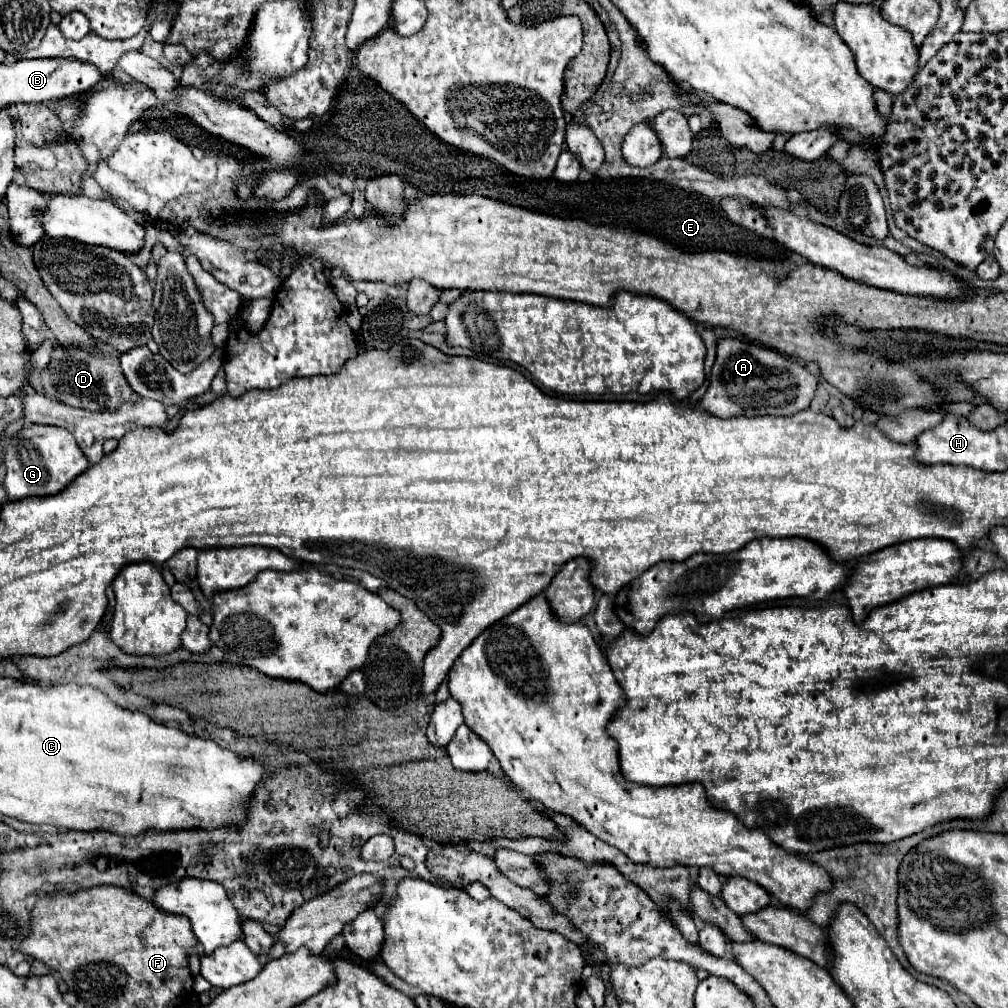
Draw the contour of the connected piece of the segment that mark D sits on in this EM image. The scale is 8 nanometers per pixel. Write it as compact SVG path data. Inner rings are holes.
M98 344L96 354L80 346L58 346L52 354L50 366L42 372L42 384L50 398L64 402L68 406L106 412L116 410L126 400L136 400L136 394L130 390L118 362L118 352L108 344Z

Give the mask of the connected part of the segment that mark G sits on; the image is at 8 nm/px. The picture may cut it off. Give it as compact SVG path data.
M24 426L6 446L4 454L6 478L4 488L10 500L20 500L28 496L52 496L62 492L80 472L84 472L90 462L84 458L82 450L76 446L72 434L56 426Z

